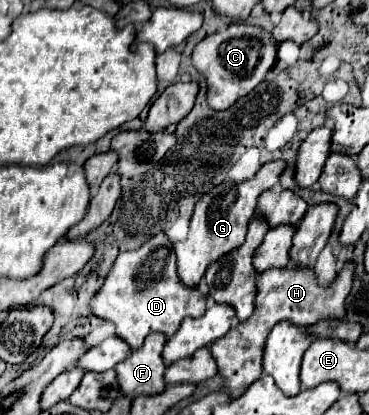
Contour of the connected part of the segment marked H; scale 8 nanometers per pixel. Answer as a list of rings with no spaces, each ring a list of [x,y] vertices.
[[[351,263],[343,267],[339,277],[329,287],[317,285],[313,269],[293,271],[293,267],[285,267],[285,269],[273,269],[261,273],[257,277],[257,297],[255,297],[253,315],[209,345],[211,357],[217,363],[217,373],[225,379],[225,391],[229,393],[229,399],[237,399],[239,395],[243,395],[245,389],[261,377],[263,373],[261,349],[265,345],[265,335],[269,335],[269,331],[277,323],[289,321],[299,327],[311,327],[319,323],[319,319],[343,319],[345,317],[343,305],[345,305],[345,295],[349,295],[351,279],[353,279]]]

